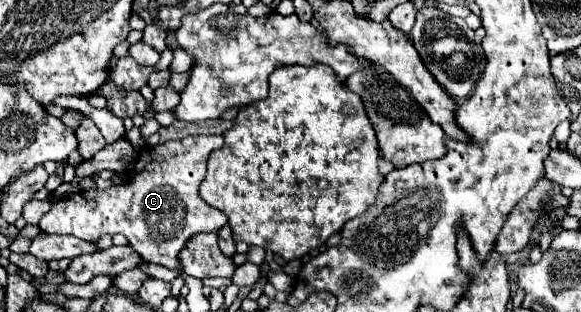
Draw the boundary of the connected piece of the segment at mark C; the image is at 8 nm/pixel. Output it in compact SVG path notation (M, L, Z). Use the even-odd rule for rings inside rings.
M190 136L160 144L148 150L154 158L146 160L146 156L142 156L134 162L130 184L112 186L108 190L92 188L62 198L38 226L42 232L72 234L86 242L96 242L104 234L124 234L144 260L182 272L182 266L178 266L178 250L182 250L186 240L196 232L214 232L228 224L226 214L206 204L198 194L206 178L208 156L222 146L224 136Z

